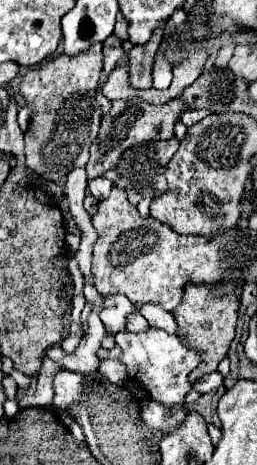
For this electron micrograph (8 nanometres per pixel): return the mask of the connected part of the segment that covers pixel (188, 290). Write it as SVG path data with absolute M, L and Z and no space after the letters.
M188 283L184 287L182 301L172 311L172 315L178 323L178 337L184 341L184 345L188 345L188 349L200 349L200 355L202 355L200 365L188 377L190 383L200 379L204 373L216 371L218 363L226 357L236 331L238 307L240 307L238 295L222 293L220 287L208 287L208 285L196 285L196 283Z

